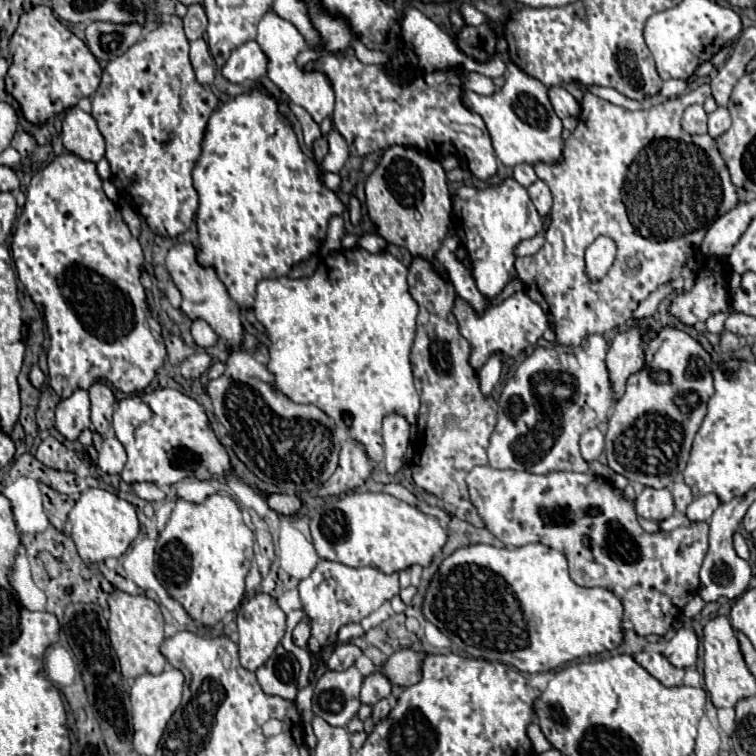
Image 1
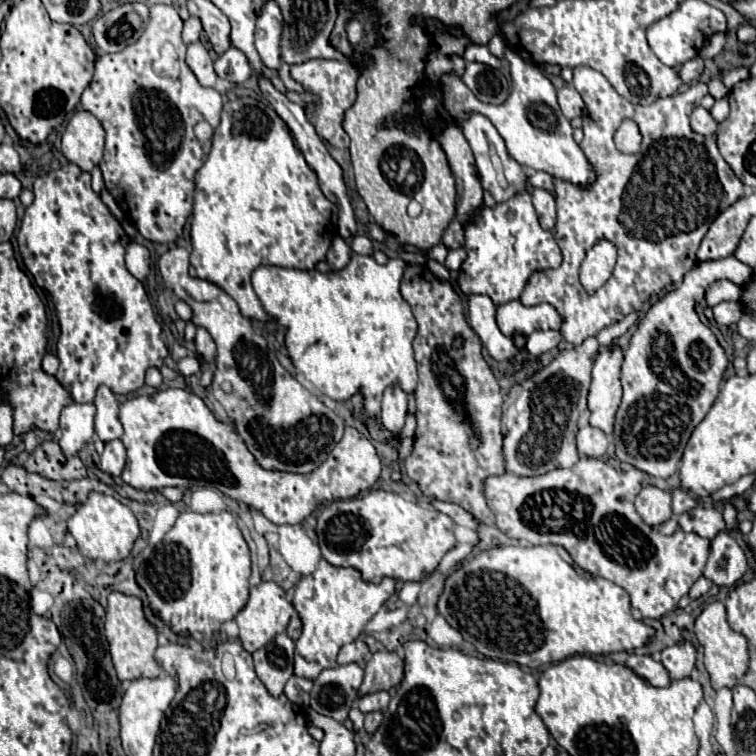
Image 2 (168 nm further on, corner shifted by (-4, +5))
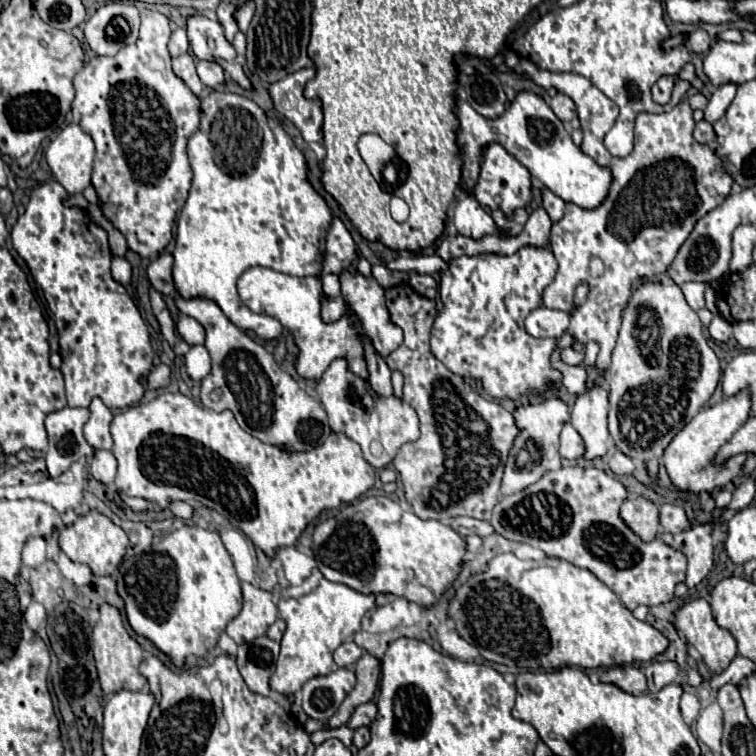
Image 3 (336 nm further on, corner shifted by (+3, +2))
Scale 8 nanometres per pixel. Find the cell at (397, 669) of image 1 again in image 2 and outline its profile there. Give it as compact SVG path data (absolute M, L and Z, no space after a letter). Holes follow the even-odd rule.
M392 651L374 653L364 667L364 683L358 689L358 695L368 695L376 691L390 691L404 677L404 661Z

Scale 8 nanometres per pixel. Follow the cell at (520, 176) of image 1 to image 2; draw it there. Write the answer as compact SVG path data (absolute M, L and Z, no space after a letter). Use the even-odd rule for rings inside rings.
M536 171L532 177L528 177L528 183L534 185L534 187L540 187L548 193L554 193L554 179L548 175L548 173L542 173L542 171Z

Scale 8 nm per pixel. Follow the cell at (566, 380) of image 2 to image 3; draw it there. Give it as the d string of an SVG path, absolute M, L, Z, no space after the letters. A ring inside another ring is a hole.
M547 398L541 404L527 404L517 406L513 412L515 426L519 428L519 436L513 442L513 448L509 452L509 460L505 464L505 474L501 482L501 496L509 496L513 492L519 492L533 482L537 482L545 472L559 470L561 468L561 456L559 456L559 434L565 422L571 420L571 408L559 398Z

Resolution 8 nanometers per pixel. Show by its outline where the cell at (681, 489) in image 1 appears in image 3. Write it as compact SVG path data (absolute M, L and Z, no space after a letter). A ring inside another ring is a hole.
M663 504L659 508L661 514L661 526L665 532L683 532L689 526L689 520L685 516L685 510L675 504Z

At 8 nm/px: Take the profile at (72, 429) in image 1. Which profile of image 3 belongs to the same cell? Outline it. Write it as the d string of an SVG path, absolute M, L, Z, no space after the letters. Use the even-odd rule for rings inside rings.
M65 406L47 416L45 428L49 434L49 450L45 454L45 462L53 478L69 470L69 466L75 460L93 454L91 444L83 436L83 426L87 420L89 420L87 408L71 406Z

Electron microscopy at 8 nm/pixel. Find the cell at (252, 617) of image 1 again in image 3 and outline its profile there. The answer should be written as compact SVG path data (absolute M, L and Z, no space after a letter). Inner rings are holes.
M243 582L243 610L227 624L227 634L245 644L259 636L265 636L269 626L277 620L277 606L271 600L271 592Z

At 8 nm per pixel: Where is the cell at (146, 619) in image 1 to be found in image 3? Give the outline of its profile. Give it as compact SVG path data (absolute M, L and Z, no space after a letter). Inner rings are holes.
M101 604L99 612L101 612L101 618L93 628L90 648L95 656L95 662L97 662L103 692L111 694L111 692L119 692L119 690L143 690L147 684L147 678L143 674L139 674L139 664L143 660L141 644L129 636L127 628L123 626L121 612L115 606Z

